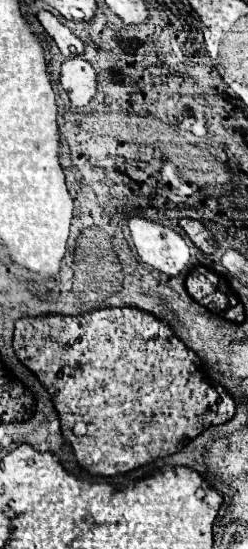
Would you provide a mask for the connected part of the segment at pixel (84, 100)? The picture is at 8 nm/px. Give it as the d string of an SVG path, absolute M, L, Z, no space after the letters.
M67 58L61 66L61 84L75 106L87 106L97 92L97 74L83 58Z

